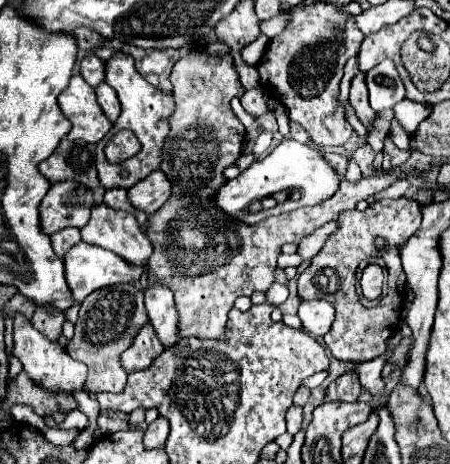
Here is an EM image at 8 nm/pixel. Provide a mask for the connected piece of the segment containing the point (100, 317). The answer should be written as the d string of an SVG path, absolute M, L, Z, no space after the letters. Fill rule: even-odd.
M133 283L103 287L93 291L89 297L85 297L79 309L79 319L75 323L75 335L67 343L67 353L89 367L89 377L85 383L87 391L119 393L125 387L127 371L119 365L119 355L127 347L131 347L139 329L147 321L149 319L145 315L143 291Z

